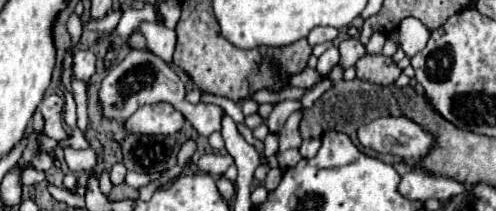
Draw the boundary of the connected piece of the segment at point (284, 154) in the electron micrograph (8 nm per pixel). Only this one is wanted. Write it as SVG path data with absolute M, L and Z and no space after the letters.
M288 149L288 151L280 151L280 153L276 153L276 157L278 157L278 163L280 163L280 169L284 171L284 169L290 169L290 167L294 167L302 157L300 157L300 153L298 153L298 149Z

